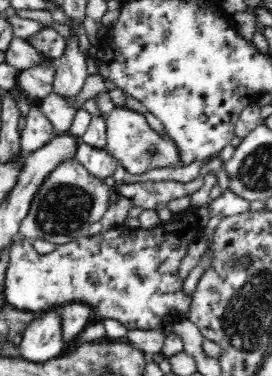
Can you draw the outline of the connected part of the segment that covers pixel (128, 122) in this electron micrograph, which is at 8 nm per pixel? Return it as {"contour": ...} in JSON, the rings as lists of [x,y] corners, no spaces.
{"contour":[[[115,107],[105,117],[107,121],[106,151],[116,158],[127,175],[142,175],[155,168],[179,168],[185,166],[179,156],[179,147],[169,137],[151,129],[143,113],[126,107]]]}

